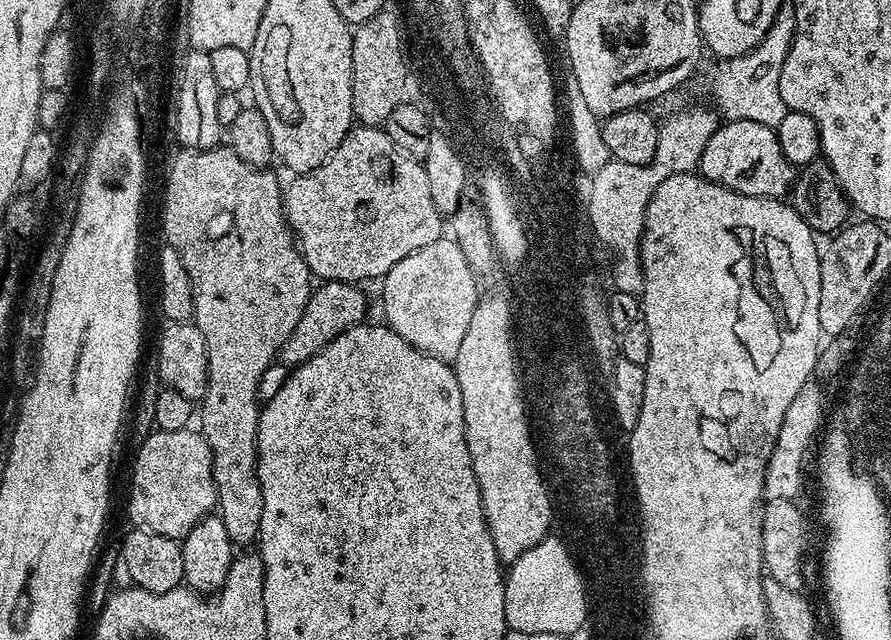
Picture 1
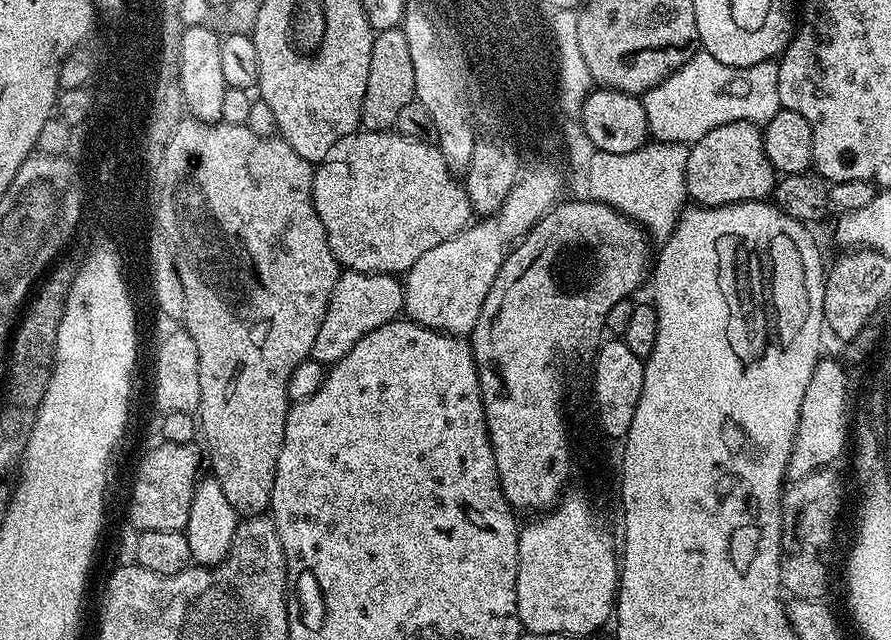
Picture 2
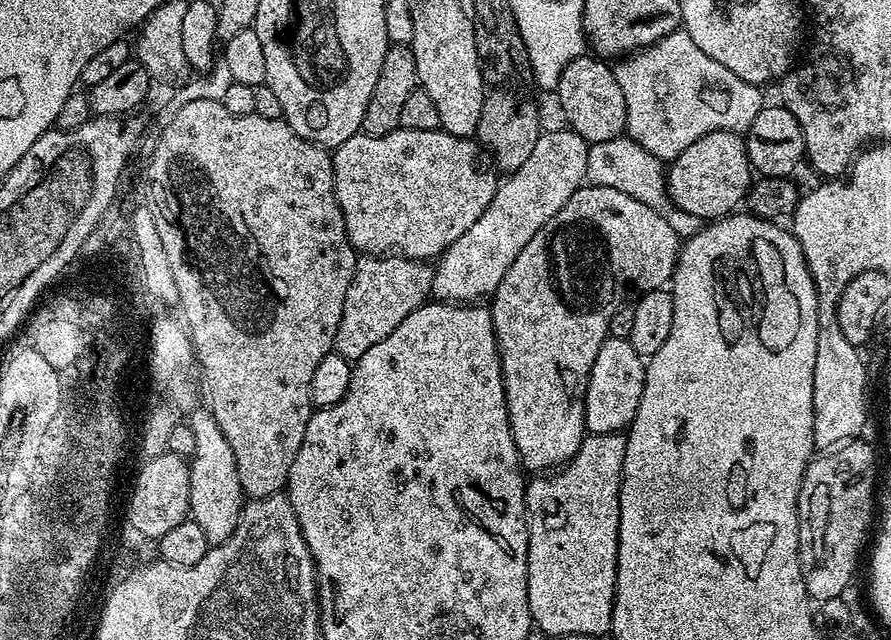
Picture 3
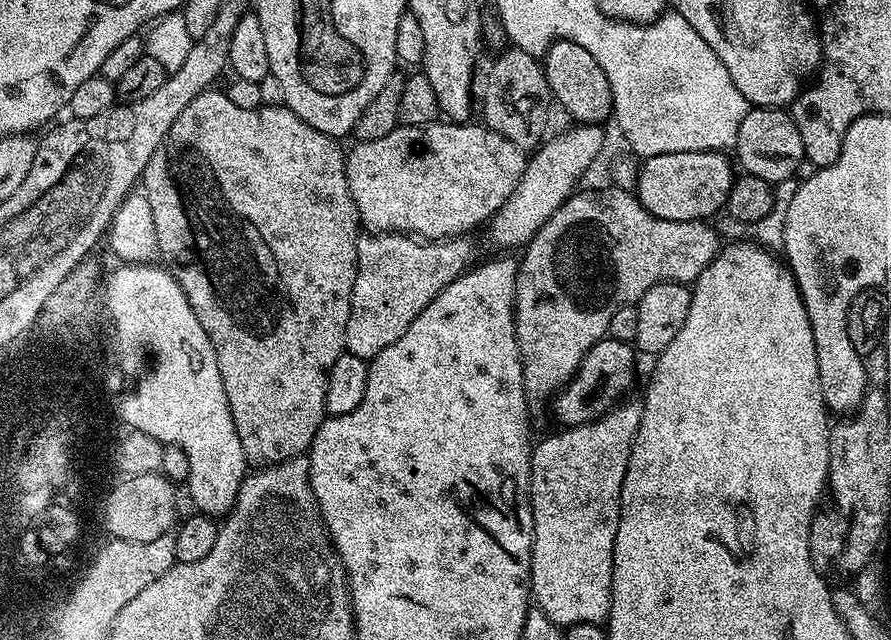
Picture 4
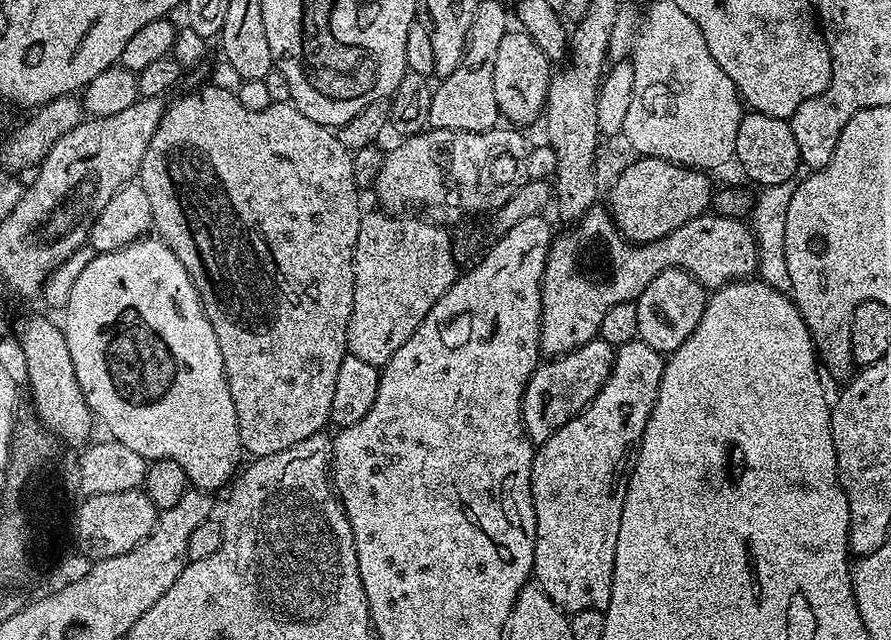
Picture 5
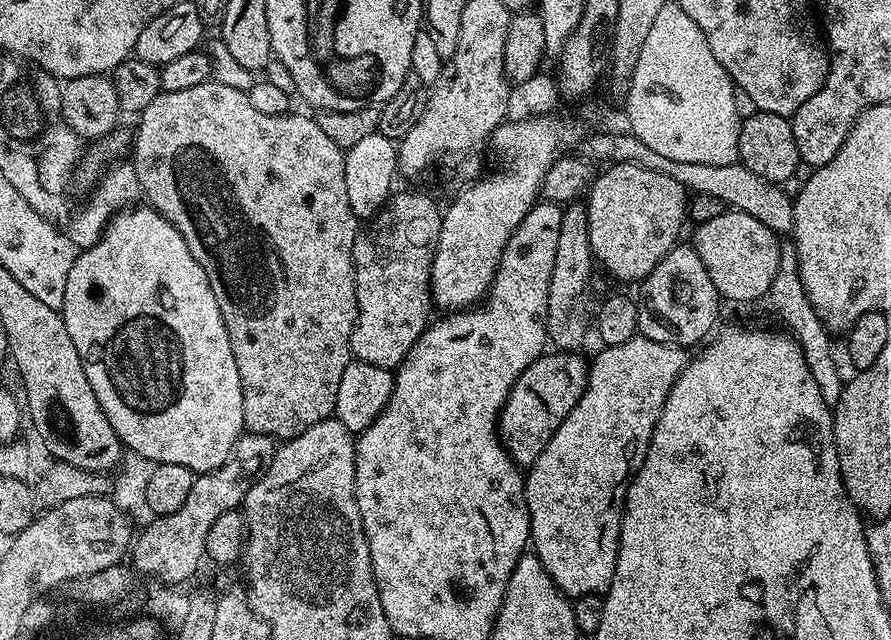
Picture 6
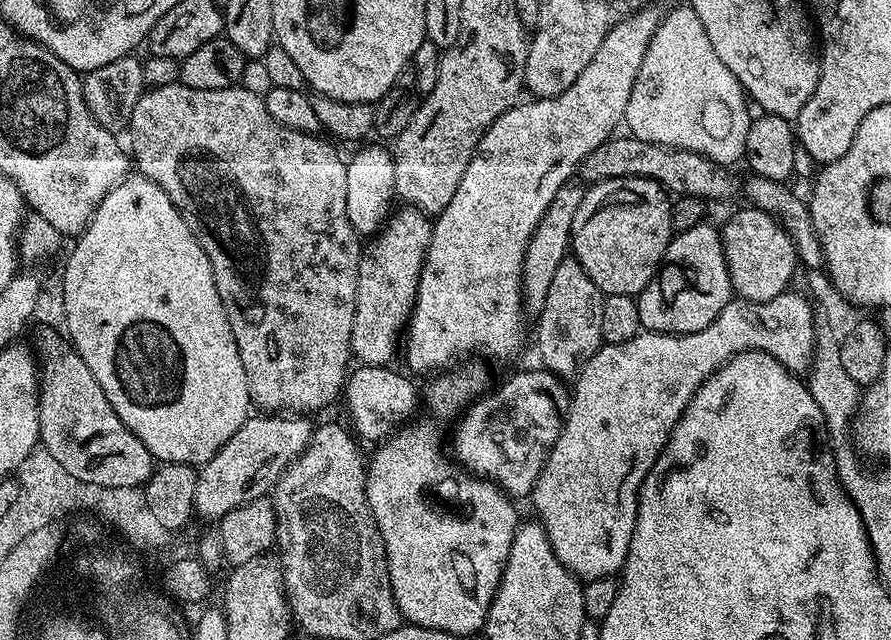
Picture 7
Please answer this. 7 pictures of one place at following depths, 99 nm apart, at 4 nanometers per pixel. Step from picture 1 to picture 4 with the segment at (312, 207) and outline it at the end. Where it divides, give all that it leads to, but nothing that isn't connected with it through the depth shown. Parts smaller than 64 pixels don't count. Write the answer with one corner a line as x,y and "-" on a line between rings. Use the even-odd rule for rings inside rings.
433,122
431,124
409,124
407,126
397,126
393,132
386,134
386,138
374,138
373,140
362,140
353,143
351,152
347,153
344,165
346,166
346,178
350,186
350,194
356,203
356,209
360,215
360,223
369,233
379,234
382,232
399,232
401,234
411,234
424,240
451,240
453,236
463,236
471,233
471,228
476,228
479,224
487,225
491,221
492,215
503,206
506,198
510,196
518,186
518,182
524,173
526,163
525,149
514,146
510,138
498,134
494,129
477,122

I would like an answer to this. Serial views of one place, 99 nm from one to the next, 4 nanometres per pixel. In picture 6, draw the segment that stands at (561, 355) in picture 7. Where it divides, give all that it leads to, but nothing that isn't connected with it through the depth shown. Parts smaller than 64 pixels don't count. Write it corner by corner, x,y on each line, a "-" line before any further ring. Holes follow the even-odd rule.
573,202
564,208
562,230
558,230
558,251
554,253
554,274
550,274
548,291
548,339
553,349
574,352
583,349
584,339
590,336
590,312
588,316
588,287
592,284
594,261
590,250
588,210
583,203

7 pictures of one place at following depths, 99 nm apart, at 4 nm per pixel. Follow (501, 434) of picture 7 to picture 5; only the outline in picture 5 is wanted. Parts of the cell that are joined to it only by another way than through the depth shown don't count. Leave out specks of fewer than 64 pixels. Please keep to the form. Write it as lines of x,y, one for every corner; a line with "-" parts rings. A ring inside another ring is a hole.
594,339
578,346
565,356
557,356
536,365
522,398
522,418
533,445
545,444
558,429
566,426
592,403
612,373
613,345

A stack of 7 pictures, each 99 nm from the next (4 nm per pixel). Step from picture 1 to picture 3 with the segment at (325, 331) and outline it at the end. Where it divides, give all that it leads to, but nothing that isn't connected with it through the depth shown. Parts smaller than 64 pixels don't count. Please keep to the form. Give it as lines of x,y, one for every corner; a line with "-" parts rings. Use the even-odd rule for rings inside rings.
399,254
361,255
350,290
346,290
346,306
342,306
342,322
338,322
334,350
355,362
370,350
370,346
382,342
382,338
390,338
390,333
432,296
433,271
431,263

